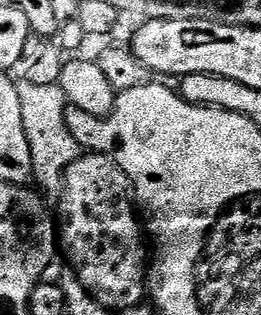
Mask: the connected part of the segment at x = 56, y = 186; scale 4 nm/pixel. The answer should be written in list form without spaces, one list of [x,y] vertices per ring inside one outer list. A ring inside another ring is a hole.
[[[25,81],[17,82],[18,98],[22,100],[22,125],[26,129],[26,141],[30,141],[30,149],[32,150],[32,173],[35,182],[40,182],[46,190],[52,193],[59,192],[64,182],[64,171],[72,162],[79,159],[82,149],[74,141],[74,137],[69,133],[66,125],[66,117],[64,116],[64,108],[66,100],[62,89],[57,84],[50,85],[34,85]]]

